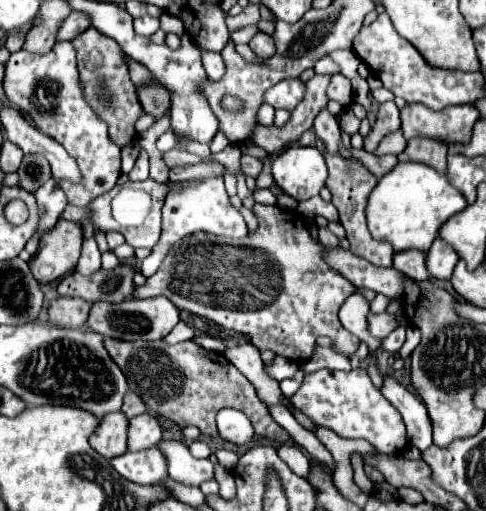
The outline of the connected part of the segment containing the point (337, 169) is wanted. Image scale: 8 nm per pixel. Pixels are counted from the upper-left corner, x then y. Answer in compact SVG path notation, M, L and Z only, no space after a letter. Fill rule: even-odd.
M317 137L315 139L315 147L325 155L327 167L329 167L329 177L325 181L325 187L331 191L331 203L337 207L339 211L339 223L345 227L345 235L347 241L351 243L351 251L357 257L367 259L369 263L377 265L377 267L391 267L393 263L393 249L389 243L381 243L375 241L367 229L367 221L365 221L365 205L367 205L367 197L371 193L371 189L377 185L377 177L355 157L345 159L339 153L329 153L325 143Z

